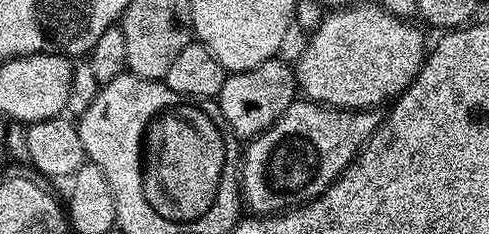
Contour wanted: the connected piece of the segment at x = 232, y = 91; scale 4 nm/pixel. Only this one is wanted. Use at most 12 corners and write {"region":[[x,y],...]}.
{"region":[[273,59],[228,73],[218,104],[240,139],[297,100],[296,70]]}

